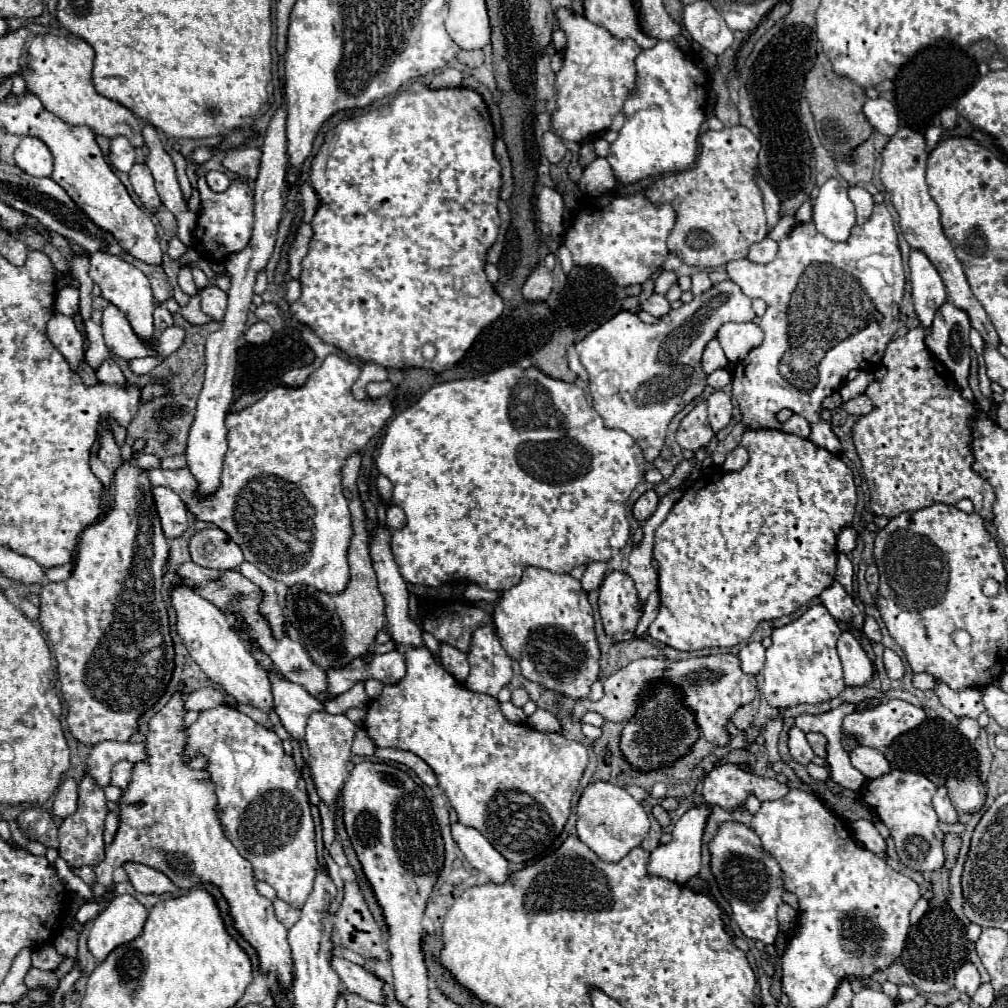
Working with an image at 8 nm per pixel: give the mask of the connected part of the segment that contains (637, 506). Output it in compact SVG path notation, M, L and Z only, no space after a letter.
M647 490L647 492L635 502L633 506L633 516L635 516L637 520L647 520L647 518L655 512L657 504L659 504L657 492L655 492L655 490Z

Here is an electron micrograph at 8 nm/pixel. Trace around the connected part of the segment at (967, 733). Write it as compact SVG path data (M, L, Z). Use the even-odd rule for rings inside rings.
M961 718L959 730L961 730L963 736L969 738L969 740L975 740L975 738L979 736L979 724L977 724L977 720L973 720L973 718Z

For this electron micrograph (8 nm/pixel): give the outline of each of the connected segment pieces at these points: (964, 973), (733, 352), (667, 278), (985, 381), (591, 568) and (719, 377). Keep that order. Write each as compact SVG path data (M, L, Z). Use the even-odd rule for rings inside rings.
M971 962L963 964L963 966L957 970L957 974L955 974L955 988L957 988L961 994L973 996L979 986L981 986L981 980L979 980L977 968L975 968Z
M727 322L719 328L717 340L731 364L741 362L753 348L763 342L763 330L755 322Z
M663 270L661 276L655 280L655 292L657 294L665 294L675 282L677 282L677 274L669 272L669 270Z
M983 360L979 362L979 388L981 388L981 392L987 396L987 398L991 398L991 380L987 378L987 374L985 374L985 364L983 364Z
M591 562L581 578L581 584L583 584L583 590L591 592L595 588L599 588L601 580L605 578L605 572L607 572L607 564L605 562Z
M717 370L717 372L713 372L713 374L709 374L707 376L707 384L709 386L713 386L715 390L721 390L723 386L727 386L729 382L731 382L731 372L727 372L727 370Z

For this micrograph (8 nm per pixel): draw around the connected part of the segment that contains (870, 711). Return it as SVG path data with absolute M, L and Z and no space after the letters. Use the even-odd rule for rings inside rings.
M887 700L887 702L881 702L873 708L865 708L865 710L855 710L851 714L847 714L843 718L843 724L841 724L841 730L843 734L849 734L849 736L855 736L857 744L861 746L869 746L869 748L883 748L887 744L891 744L899 734L919 726L923 720L925 720L925 712L923 708L917 708L905 700Z

